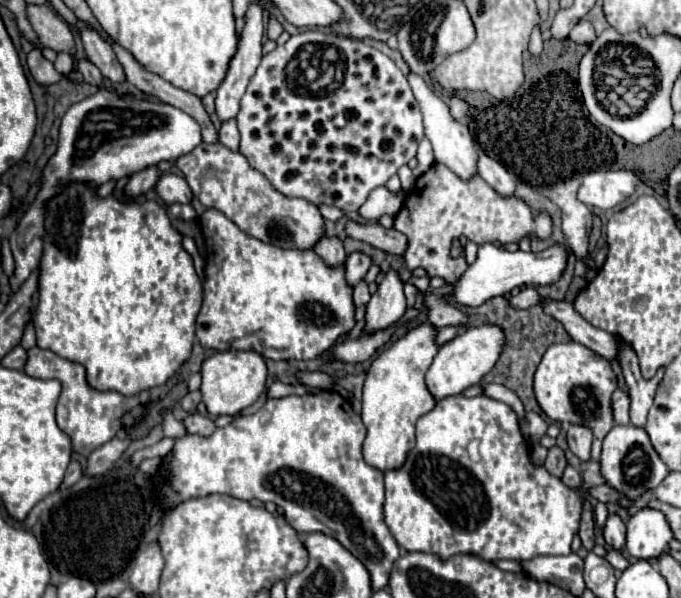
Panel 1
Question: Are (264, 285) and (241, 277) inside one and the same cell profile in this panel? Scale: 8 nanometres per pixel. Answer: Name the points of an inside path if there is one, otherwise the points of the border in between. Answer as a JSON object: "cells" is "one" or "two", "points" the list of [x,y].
{"cells":"one","points":[[242,284]]}

